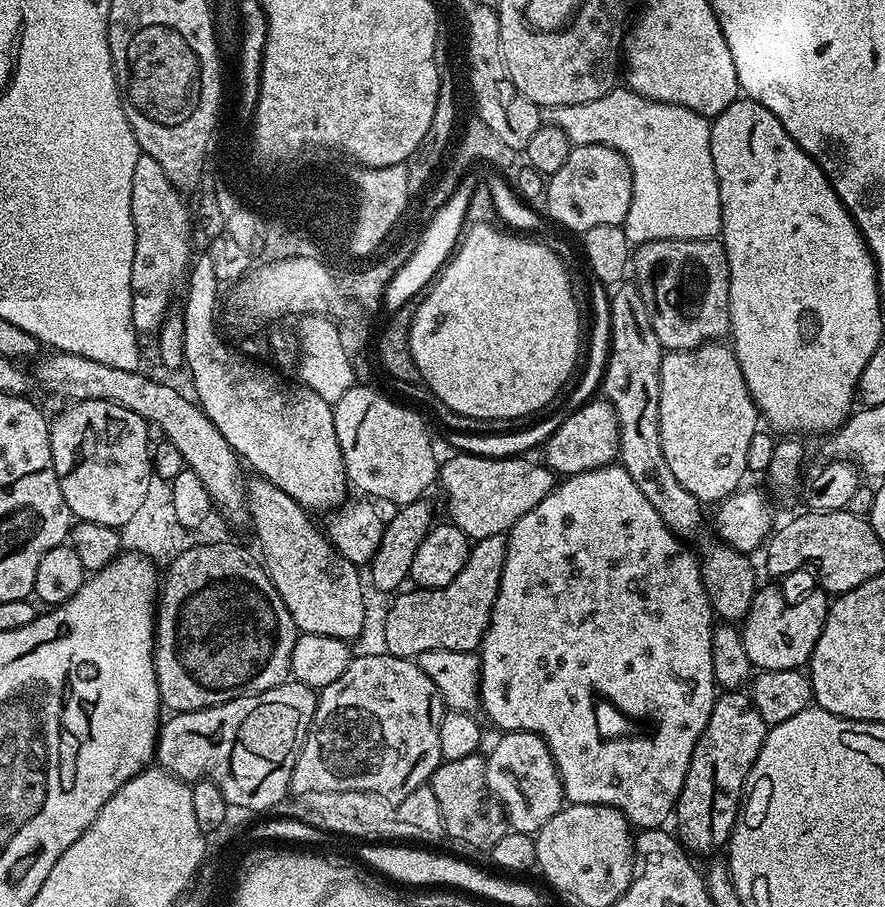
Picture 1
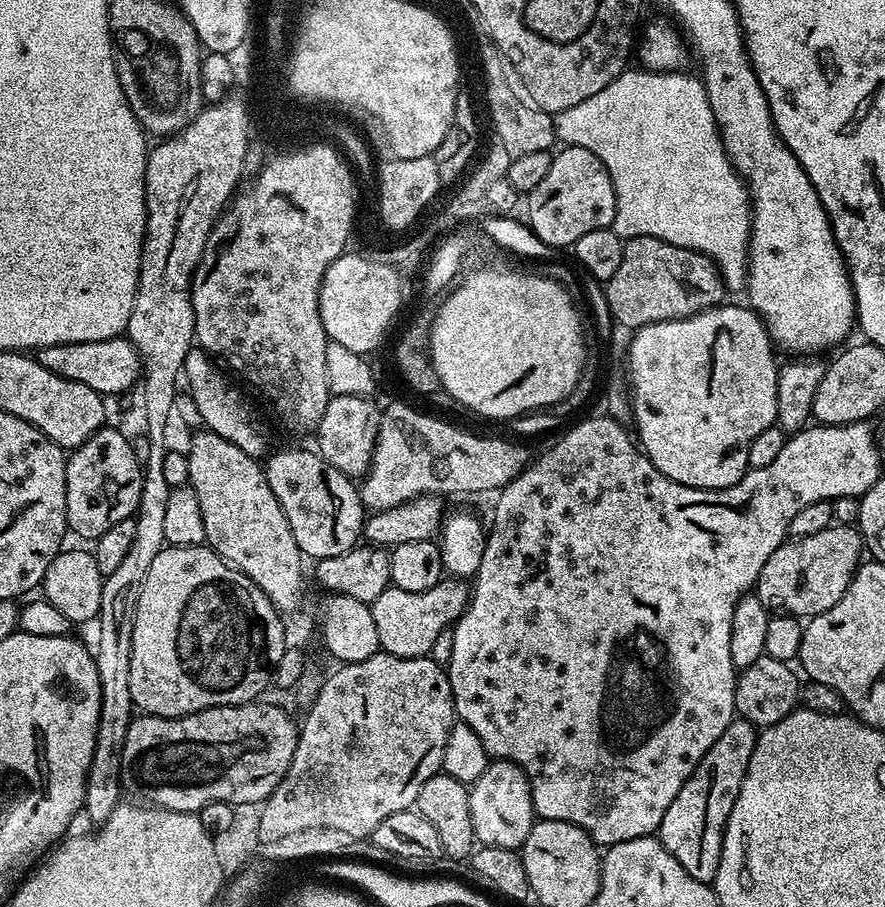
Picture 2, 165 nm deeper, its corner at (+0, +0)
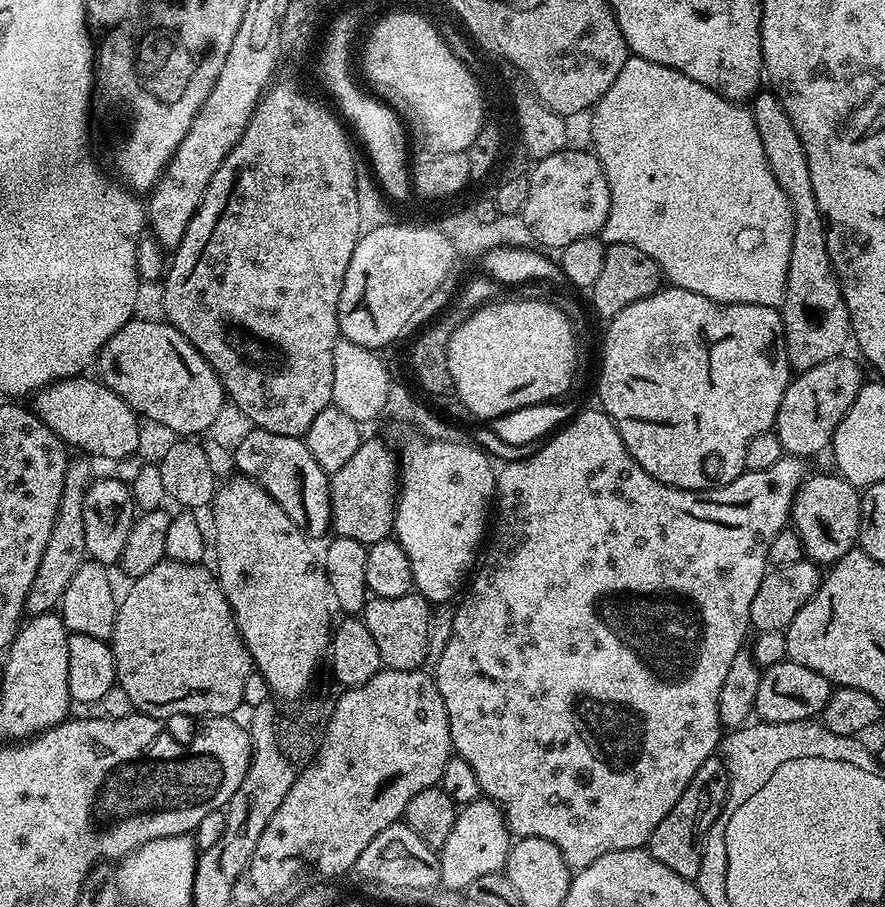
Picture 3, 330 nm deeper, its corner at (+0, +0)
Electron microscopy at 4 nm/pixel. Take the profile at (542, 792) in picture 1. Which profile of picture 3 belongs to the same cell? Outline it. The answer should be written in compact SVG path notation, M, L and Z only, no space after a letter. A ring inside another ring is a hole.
M481 796L457 811L454 830L446 838L446 846L438 850L441 866L441 882L446 889L466 889L486 874L503 871L508 861L512 836L504 821L504 815L495 801Z

